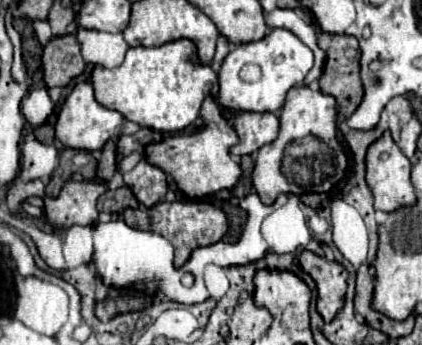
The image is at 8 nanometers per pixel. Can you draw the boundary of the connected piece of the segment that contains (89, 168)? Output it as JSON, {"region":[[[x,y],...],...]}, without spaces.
{"region":[[[64,148],[60,152],[60,164],[54,170],[50,182],[46,184],[46,196],[56,196],[66,180],[72,178],[74,172],[80,172],[86,180],[96,176],[96,158],[90,152]]]}

